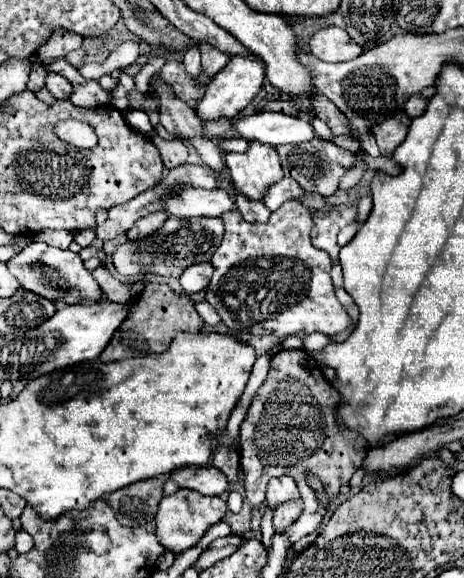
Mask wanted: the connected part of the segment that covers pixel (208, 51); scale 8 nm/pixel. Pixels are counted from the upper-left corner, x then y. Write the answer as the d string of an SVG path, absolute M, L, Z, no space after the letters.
M201 43L199 45L201 47L201 65L203 65L203 73L199 75L199 79L197 79L197 85L207 85L209 83L209 79L229 61L229 55L225 55L225 53L221 53L219 49L211 49L209 45L205 45L205 43Z

